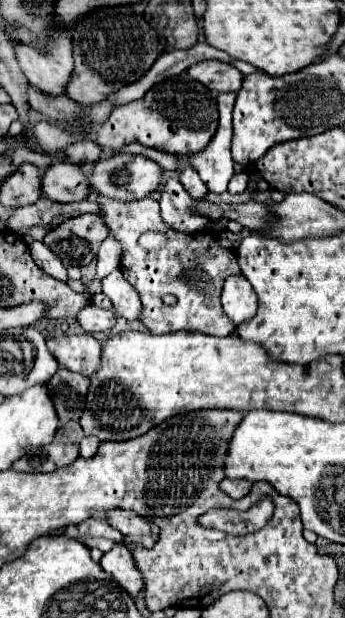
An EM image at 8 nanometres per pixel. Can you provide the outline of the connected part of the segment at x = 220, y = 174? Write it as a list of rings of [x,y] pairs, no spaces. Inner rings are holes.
[[[219,94],[219,128],[213,136],[211,144],[191,156],[191,166],[199,172],[201,180],[215,194],[227,190],[227,184],[233,176],[233,158],[231,158],[231,138],[233,138],[233,122],[231,112],[235,104],[235,94]]]

